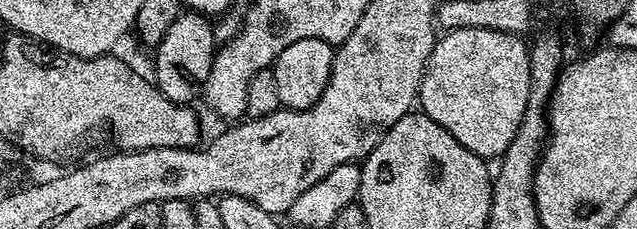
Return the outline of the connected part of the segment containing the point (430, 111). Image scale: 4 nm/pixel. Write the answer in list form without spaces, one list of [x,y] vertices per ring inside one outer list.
[[[469,27],[460,30],[449,30],[436,41],[433,52],[427,61],[427,66],[423,69],[423,83],[419,85],[419,97],[417,99],[422,113],[428,114],[434,122],[441,124],[441,128],[445,128],[450,132],[458,143],[465,145],[465,148],[469,148],[470,151],[484,160],[491,160],[493,156],[495,158],[500,157],[507,150],[517,132],[517,128],[521,124],[521,116],[527,107],[527,101],[529,100],[529,46],[526,41],[523,43],[522,40],[524,39],[518,33],[495,31],[493,28]]]

